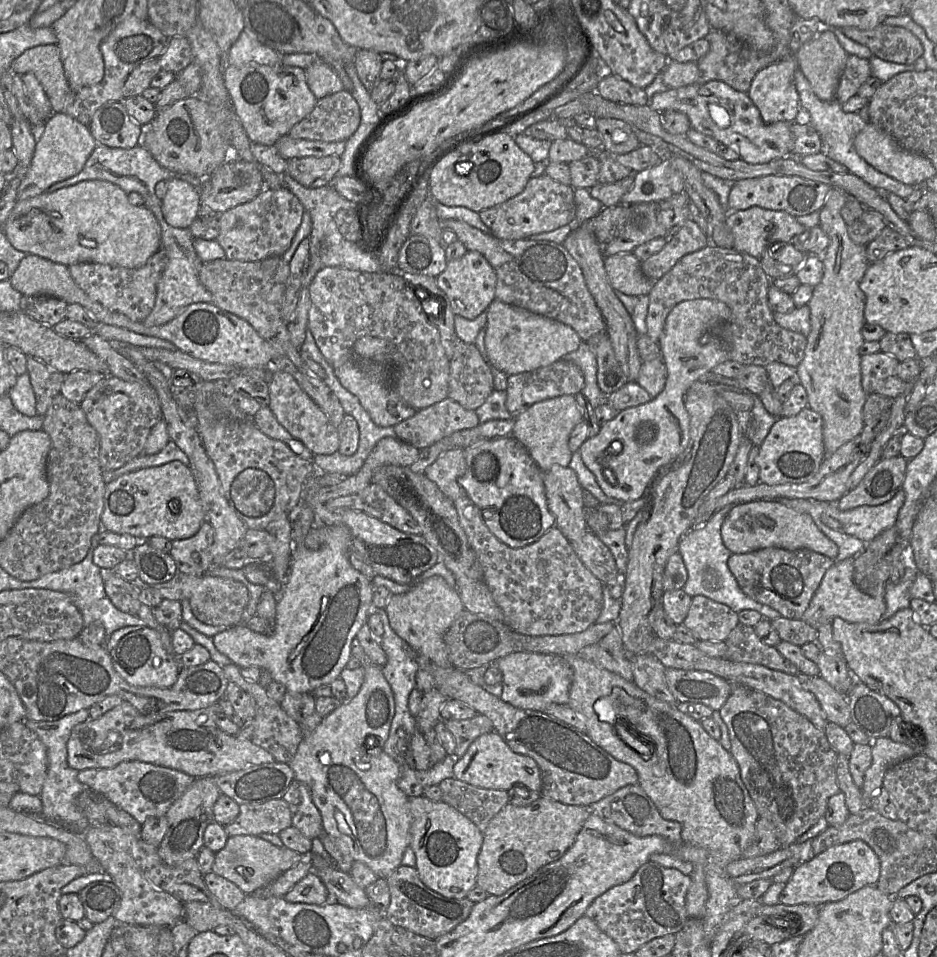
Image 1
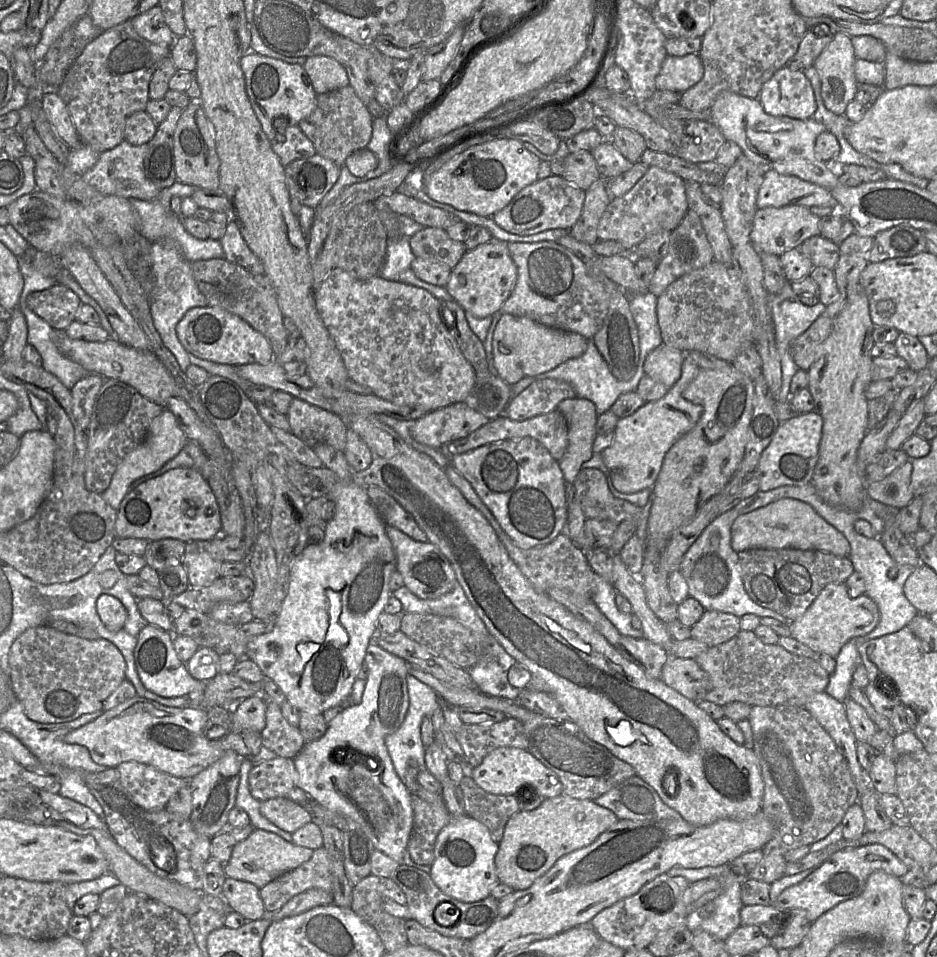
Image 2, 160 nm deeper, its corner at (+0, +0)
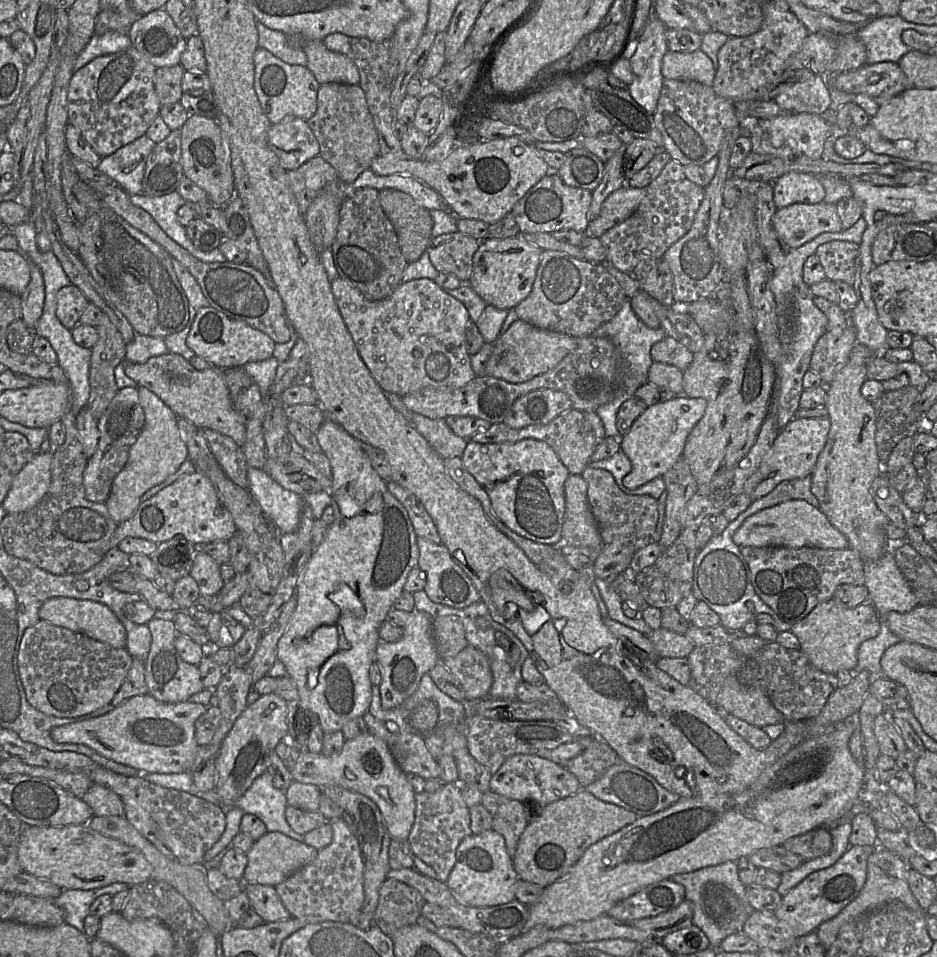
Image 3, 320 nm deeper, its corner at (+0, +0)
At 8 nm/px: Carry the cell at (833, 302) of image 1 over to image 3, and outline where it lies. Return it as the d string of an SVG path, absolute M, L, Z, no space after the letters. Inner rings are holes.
M856 343L847 363L837 372L830 384L824 385L827 394L824 407L828 411L831 426L826 444L819 454L811 474L811 492L819 502L819 510L847 538L849 547L859 555L864 564L879 560L890 550L892 545L884 531L884 527L890 522L877 507L871 493L874 480L883 472L882 462L879 459L875 443L875 411L872 403L868 402L861 393L861 387L868 379L866 364L873 355L865 346Z

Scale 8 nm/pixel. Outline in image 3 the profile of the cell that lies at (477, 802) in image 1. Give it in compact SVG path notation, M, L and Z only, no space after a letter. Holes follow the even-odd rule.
M492 791L483 793L481 805L491 814L493 830L500 833L511 859L515 855L519 838L529 820L525 817L524 803L509 799Z

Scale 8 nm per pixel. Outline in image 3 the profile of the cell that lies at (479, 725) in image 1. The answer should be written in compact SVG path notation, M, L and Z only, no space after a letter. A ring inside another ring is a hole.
M473 715L467 725L469 753L491 774L496 773L507 758L517 754L538 755L565 767L569 760L581 754L593 740L592 736L573 736L552 721L499 721Z

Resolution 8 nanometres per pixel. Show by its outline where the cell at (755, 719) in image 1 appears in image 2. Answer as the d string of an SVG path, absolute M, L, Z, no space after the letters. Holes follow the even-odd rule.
M752 706L747 721L752 731L751 749L761 768L764 794L761 811L775 827L773 838L763 847L760 862L748 878L772 884L784 875L785 855L796 848L811 845L841 824L850 806L859 803L859 793L843 755L819 722L805 709L795 706Z

